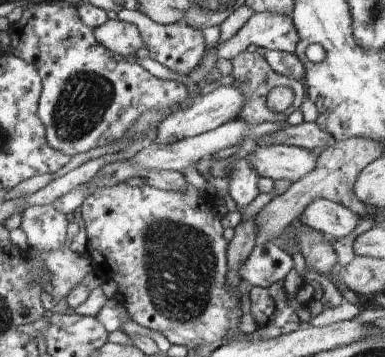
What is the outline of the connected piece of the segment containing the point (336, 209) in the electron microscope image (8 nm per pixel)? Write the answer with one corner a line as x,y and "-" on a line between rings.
316,198
306,206
298,220
337,241
348,237
362,217
344,204
326,198

